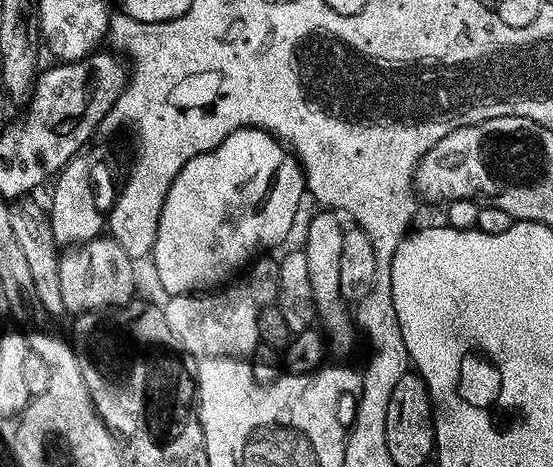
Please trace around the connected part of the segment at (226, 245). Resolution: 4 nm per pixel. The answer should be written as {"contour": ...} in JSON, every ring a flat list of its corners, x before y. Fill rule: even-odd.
{"contour":[[248,129,231,132,231,136,227,136,227,140,223,140,223,144,219,144,215,149,208,150,191,160,187,160,187,164,183,164,179,176,175,176,175,180,167,192,167,200,163,200,163,212,159,216,157,235,155,236,155,244,153,245,153,253,151,255,153,270,157,273,158,284,166,290,166,295,172,296,175,294,209,292,214,288,220,287,222,284,228,283,234,277,232,274,240,266,242,268,248,267,254,259,264,255,261,254,264,250,269,250,272,246,279,245,292,232,293,221,297,218,297,209,301,206,301,197,304,199,306,194,305,172,301,169,301,164,297,161,296,154,286,149,274,135,267,133,266,130]]}

